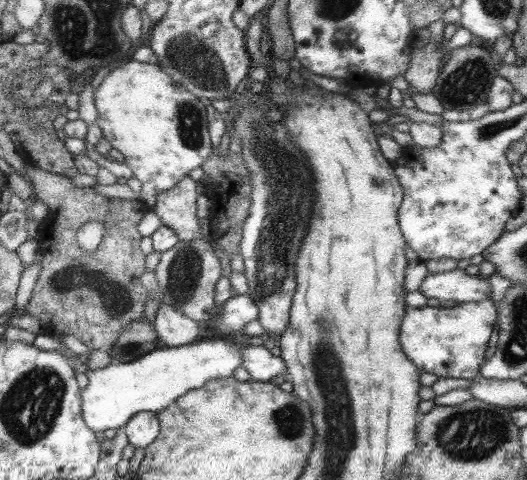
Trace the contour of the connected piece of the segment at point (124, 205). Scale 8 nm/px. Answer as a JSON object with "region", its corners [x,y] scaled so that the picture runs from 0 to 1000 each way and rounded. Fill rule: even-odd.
{"region":[[[44,335],[46,354],[40,360],[53,379],[59,383],[63,392],[63,400],[66,402],[66,410],[70,417],[78,417],[93,438],[93,452],[89,452],[89,460],[85,460],[85,481],[74,481],[74,490],[70,490],[70,506],[72,521],[80,529],[80,540],[76,542],[78,560],[74,565],[74,575],[70,575],[68,592],[61,602],[61,613],[57,615],[57,623],[47,635],[47,652],[55,654],[57,660],[68,660],[70,669],[74,669],[74,685],[82,696],[89,696],[99,700],[101,694],[116,694],[116,698],[137,698],[154,715],[161,717],[175,729],[186,727],[205,727],[214,719],[214,710],[226,702],[228,688],[231,688],[245,671],[262,671],[264,667],[271,667],[271,640],[275,638],[275,627],[281,621],[279,608],[273,596],[268,596],[268,585],[264,577],[271,567],[275,567],[275,533],[268,521],[264,521],[264,500],[266,490],[260,483],[260,467],[268,452],[271,452],[275,444],[275,427],[264,417],[256,415],[235,417],[226,413],[203,413],[195,406],[184,404],[176,392],[171,390],[142,390],[135,383],[131,371],[101,363],[95,356],[89,356],[74,346],[70,338],[51,338]],[[169,460],[194,460],[195,477],[195,494],[184,510],[184,519],[176,523],[176,527],[165,527],[165,523],[156,523],[154,515],[150,515],[142,490],[144,483],[152,477],[154,471],[163,469]]]}

